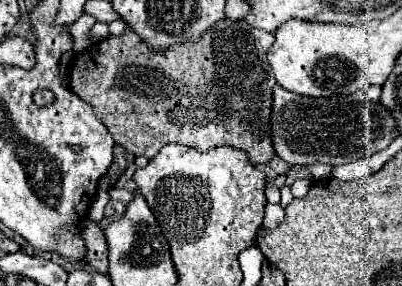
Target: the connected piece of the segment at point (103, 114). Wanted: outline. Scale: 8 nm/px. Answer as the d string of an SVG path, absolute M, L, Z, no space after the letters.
M227 19L217 21L197 41L177 43L167 51L151 51L141 37L127 27L123 35L109 35L93 43L91 49L75 55L69 81L73 93L93 107L93 115L107 127L115 143L133 155L153 159L159 149L169 143L183 143L199 151L229 145L245 149L253 165L267 165L277 157L271 141L271 107L277 81L267 61L267 49L273 41L273 33L255 29L245 21Z

